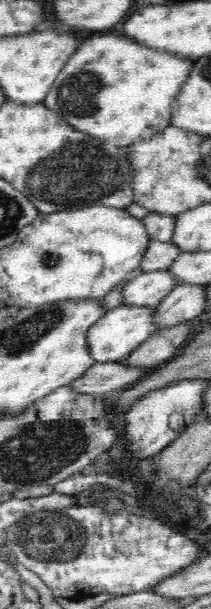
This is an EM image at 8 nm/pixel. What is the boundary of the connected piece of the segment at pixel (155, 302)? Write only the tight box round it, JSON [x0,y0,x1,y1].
[120,270,174,309]

